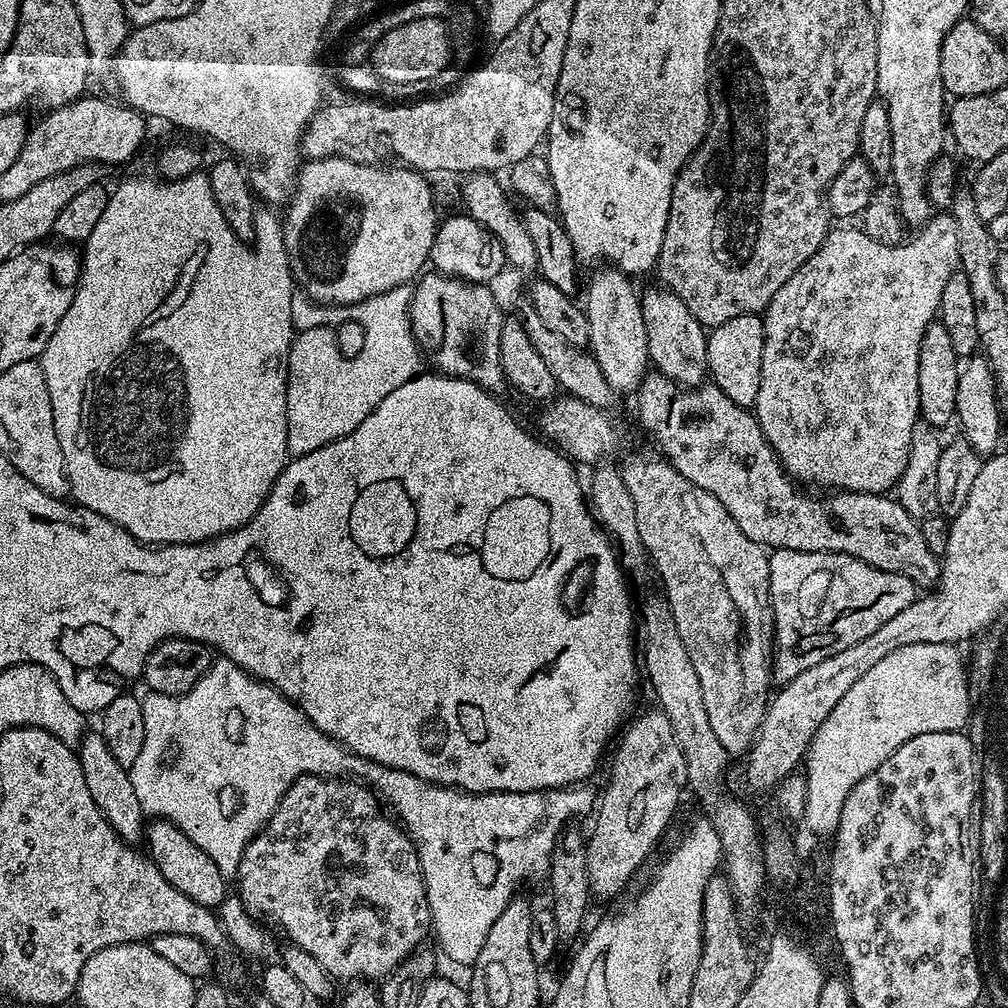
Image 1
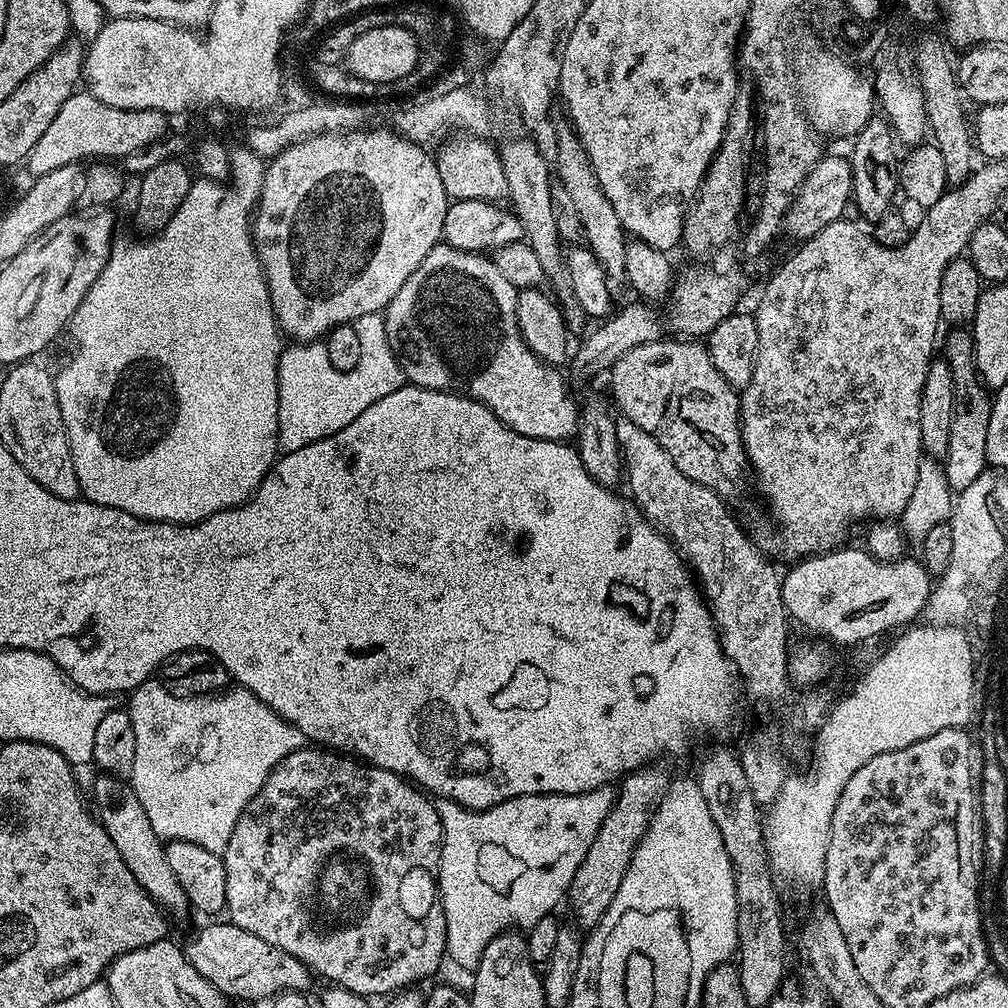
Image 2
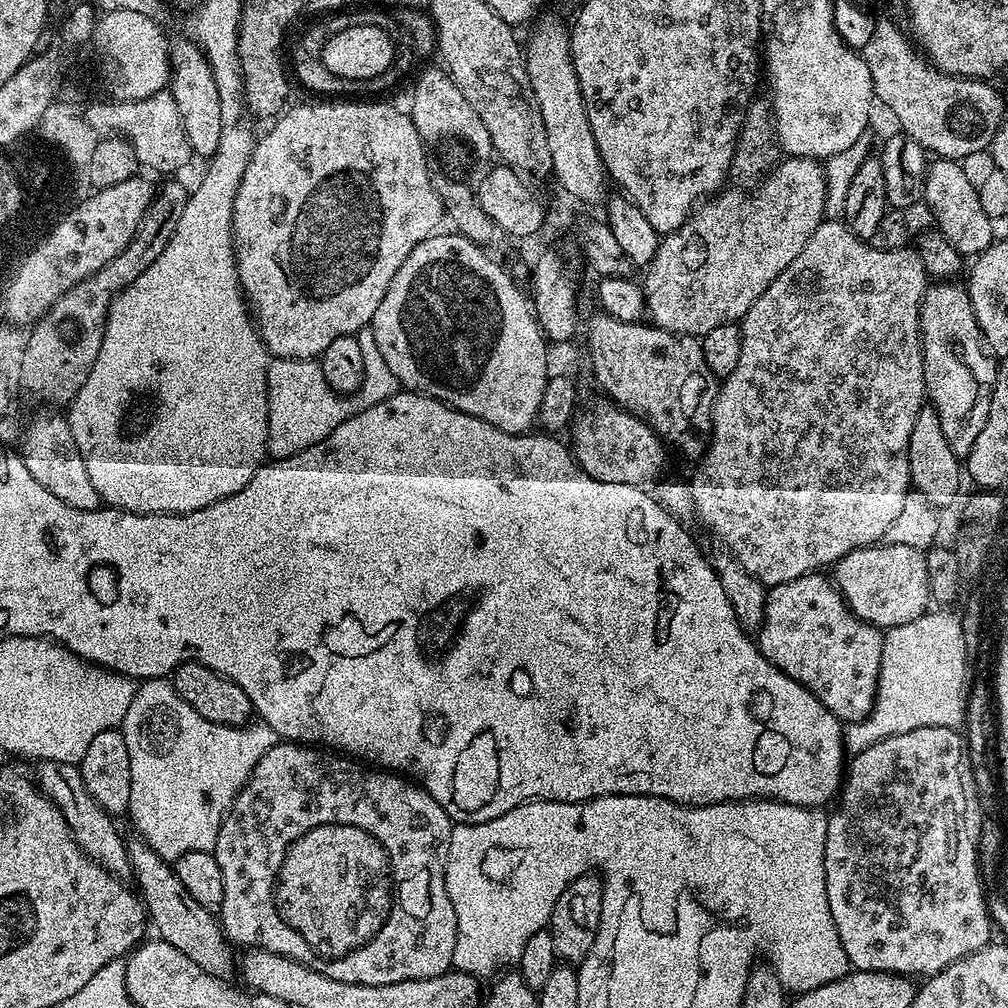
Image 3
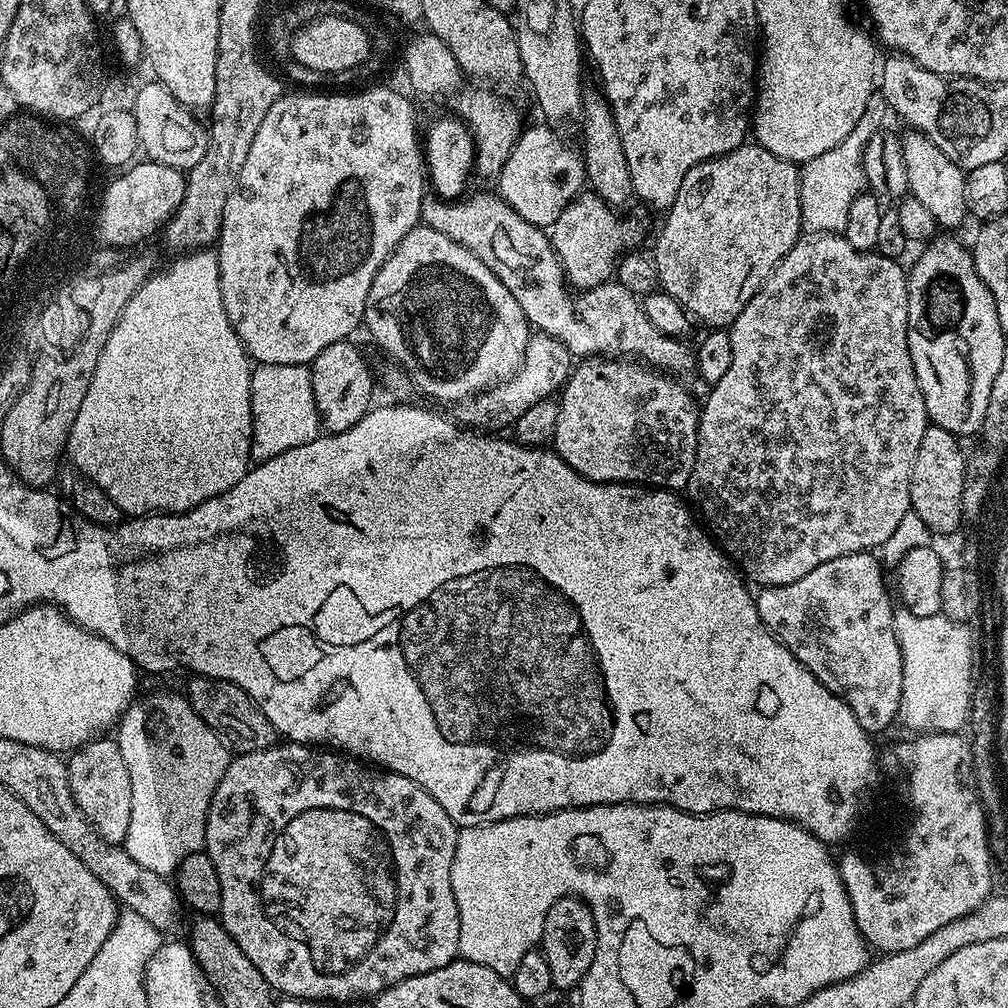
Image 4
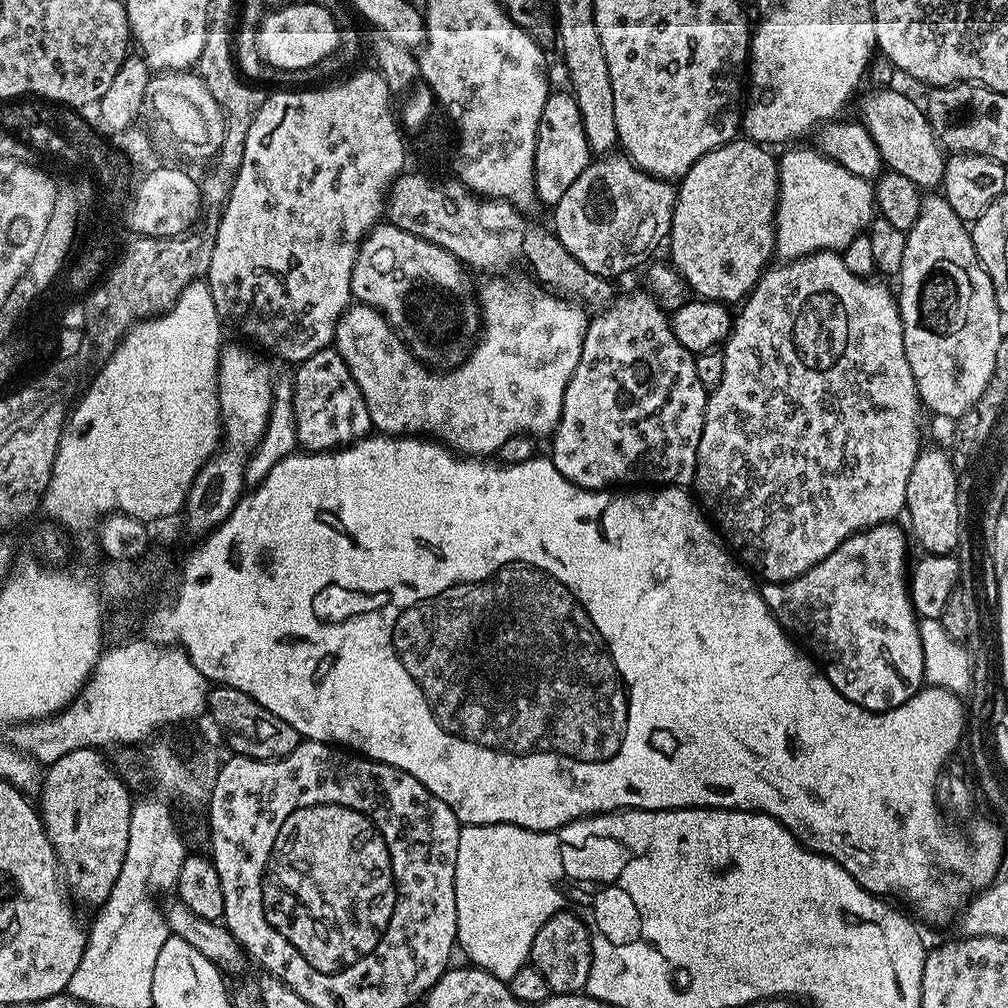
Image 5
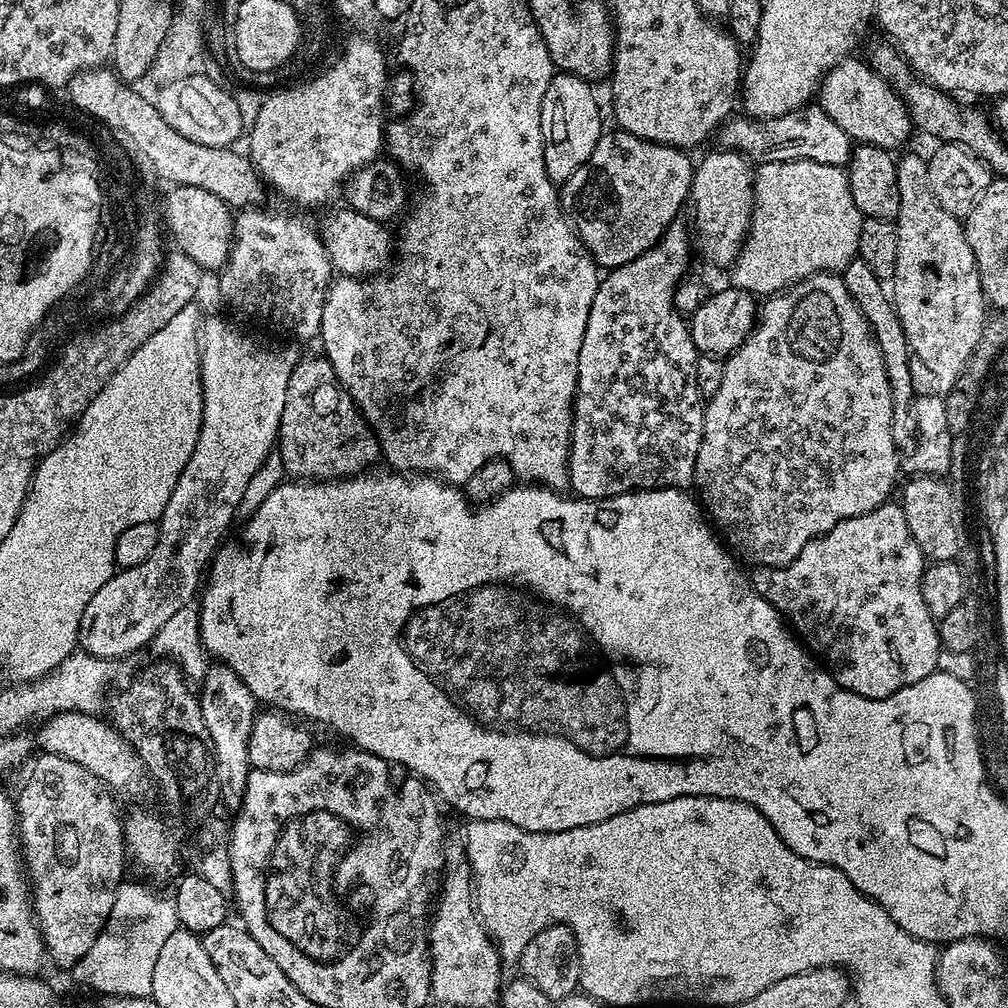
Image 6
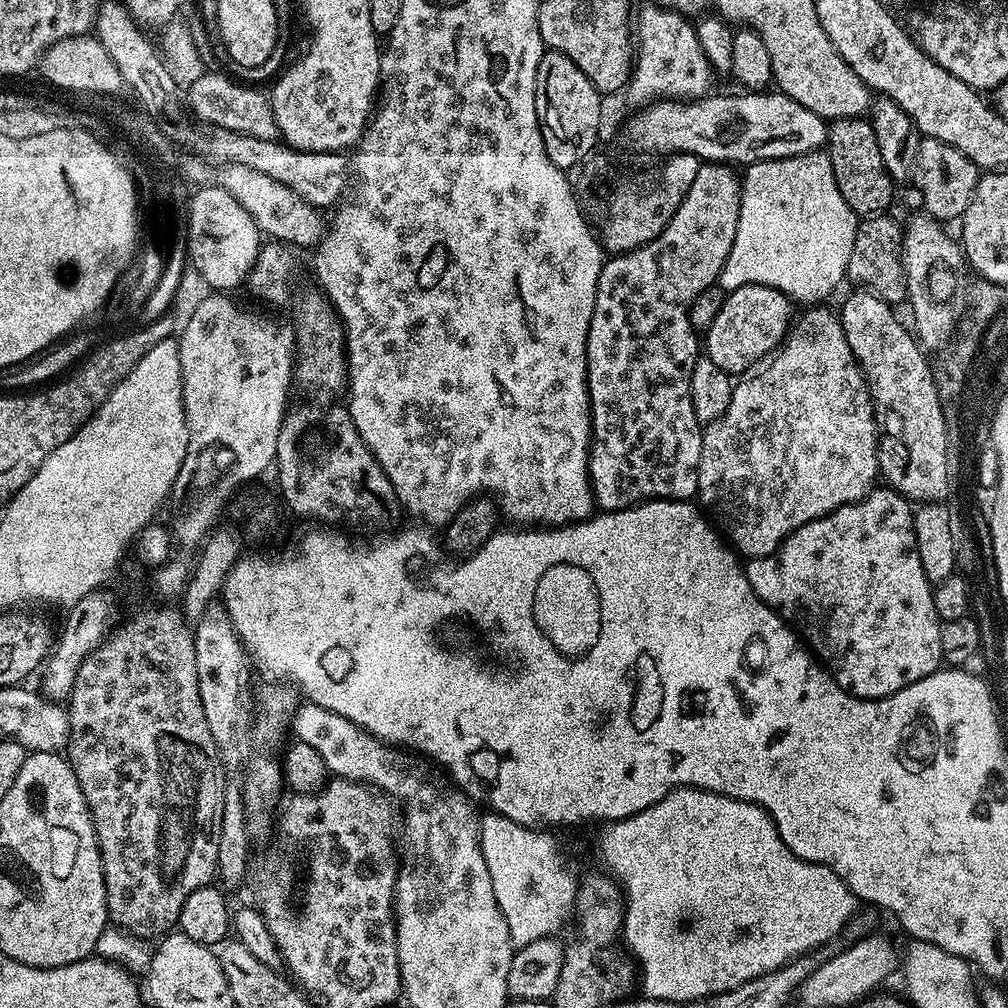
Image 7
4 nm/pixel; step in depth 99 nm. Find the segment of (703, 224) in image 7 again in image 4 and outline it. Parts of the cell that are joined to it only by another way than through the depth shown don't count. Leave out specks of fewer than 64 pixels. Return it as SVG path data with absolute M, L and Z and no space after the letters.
M593 356L579 361L572 369L572 375L564 383L562 391L558 396L557 428L553 432L551 443L554 451L560 456L566 466L570 466L580 476L594 481L596 484L634 484L637 486L651 486L653 488L667 488L669 490L684 490L688 487L688 479L694 470L694 458L696 457L696 443L698 442L698 426L700 425L700 414L698 411L698 400L688 393L684 384L679 384L677 377L665 374L651 366L645 366L632 358L605 358L604 356Z

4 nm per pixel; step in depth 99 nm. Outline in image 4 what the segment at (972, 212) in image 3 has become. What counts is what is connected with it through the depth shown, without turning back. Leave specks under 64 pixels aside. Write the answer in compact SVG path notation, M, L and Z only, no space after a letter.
M908 130L903 133L900 145L902 146L902 158L906 162L906 176L908 178L908 191L930 214L934 214L937 225L944 230L956 230L963 222L968 211L968 181L965 169L959 168L930 138L926 138L921 132Z

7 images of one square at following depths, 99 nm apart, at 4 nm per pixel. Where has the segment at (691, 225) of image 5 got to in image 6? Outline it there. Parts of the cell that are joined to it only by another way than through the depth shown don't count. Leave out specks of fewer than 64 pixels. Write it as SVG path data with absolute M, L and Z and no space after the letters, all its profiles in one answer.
M715 150L695 165L692 173L690 208L696 219L694 244L712 264L727 269L740 257L740 249L752 224L752 193L754 168L747 156L731 150Z

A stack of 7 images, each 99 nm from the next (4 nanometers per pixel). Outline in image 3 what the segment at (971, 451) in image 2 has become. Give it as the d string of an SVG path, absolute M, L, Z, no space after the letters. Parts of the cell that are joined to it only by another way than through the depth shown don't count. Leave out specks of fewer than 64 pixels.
M936 282L925 291L920 302L920 342L924 349L927 399L942 422L950 450L964 458L974 446L974 438L978 438L982 426L986 426L998 364L986 351L967 291L952 283L956 282Z

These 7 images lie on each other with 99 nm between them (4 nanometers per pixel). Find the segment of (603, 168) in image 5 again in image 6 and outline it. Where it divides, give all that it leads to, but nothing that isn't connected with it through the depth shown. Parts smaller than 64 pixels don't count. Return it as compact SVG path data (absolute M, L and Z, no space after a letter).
M614 128L614 131L605 131L601 133L598 142L594 146L594 151L590 154L590 158L583 163L568 178L563 181L560 188L560 202L561 208L565 211L565 215L568 216L569 221L575 231L579 234L580 240L585 246L587 246L588 252L595 258L597 265L604 270L611 270L622 266L626 262L634 262L634 258L638 258L646 250L650 250L658 241L664 237L666 229L674 223L677 219L676 216L680 212L680 207L685 207L686 201L689 199L692 190L692 173L694 171L694 160L691 160L687 151L674 148L670 144L658 144L655 140L643 140L638 138L634 134Z

